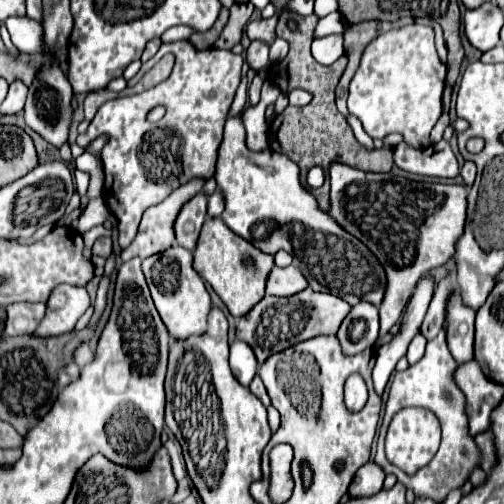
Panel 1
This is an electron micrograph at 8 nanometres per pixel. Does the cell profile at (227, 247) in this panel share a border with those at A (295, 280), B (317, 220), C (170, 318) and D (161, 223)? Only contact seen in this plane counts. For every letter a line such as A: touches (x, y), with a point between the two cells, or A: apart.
A: touches (267, 278)
B: touches (244, 238)
C: touches (194, 267)
D: apart

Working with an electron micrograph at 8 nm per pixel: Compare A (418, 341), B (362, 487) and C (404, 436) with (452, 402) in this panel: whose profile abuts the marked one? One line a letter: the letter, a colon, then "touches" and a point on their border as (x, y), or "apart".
A: touches (422, 356)
B: touches (380, 465)
C: touches (432, 456)

